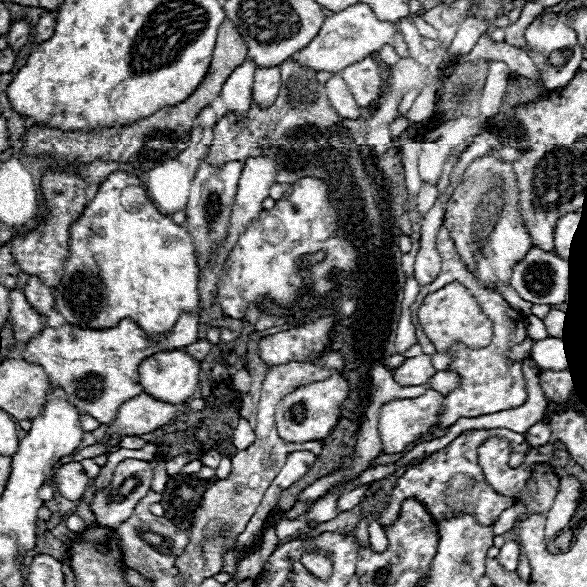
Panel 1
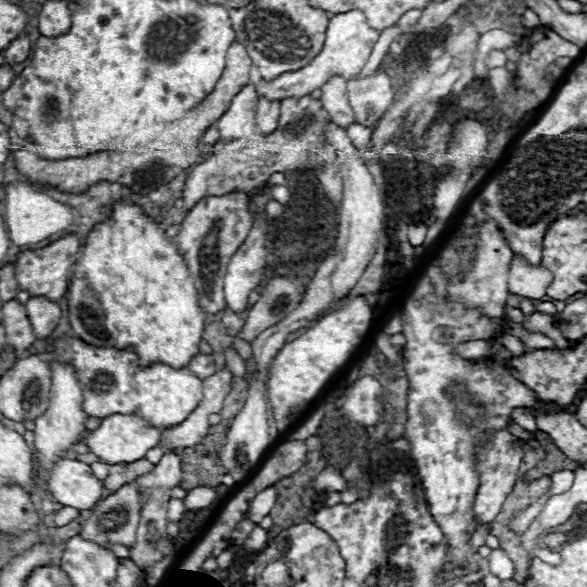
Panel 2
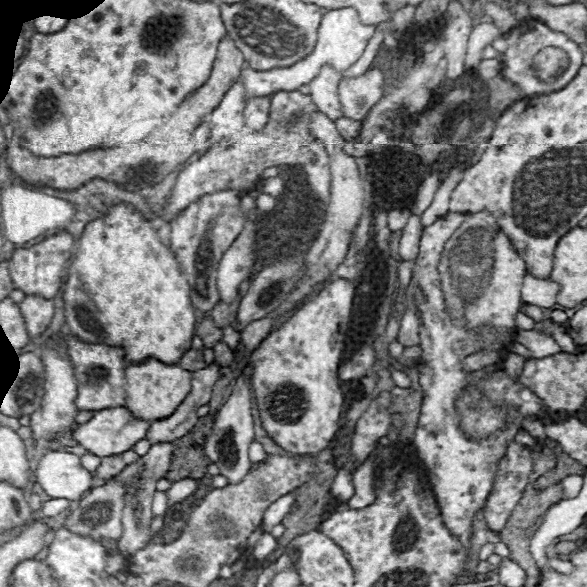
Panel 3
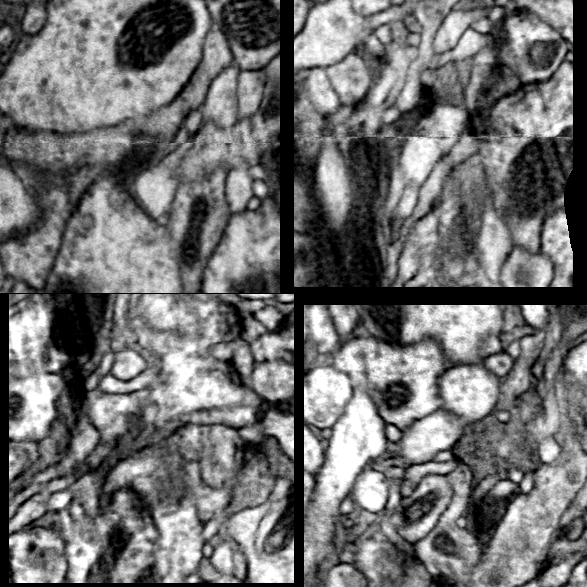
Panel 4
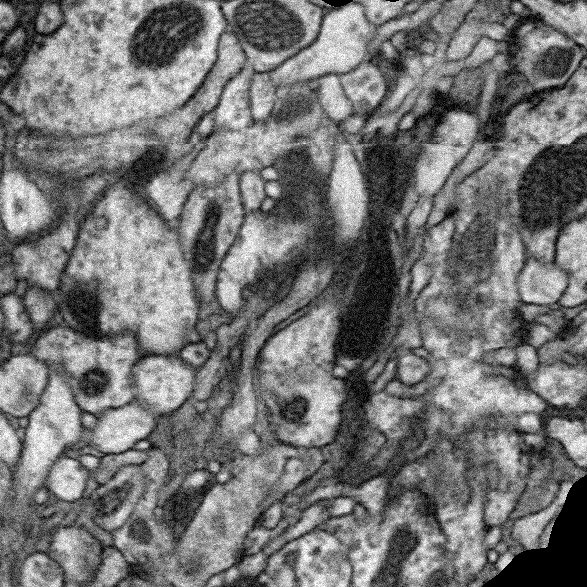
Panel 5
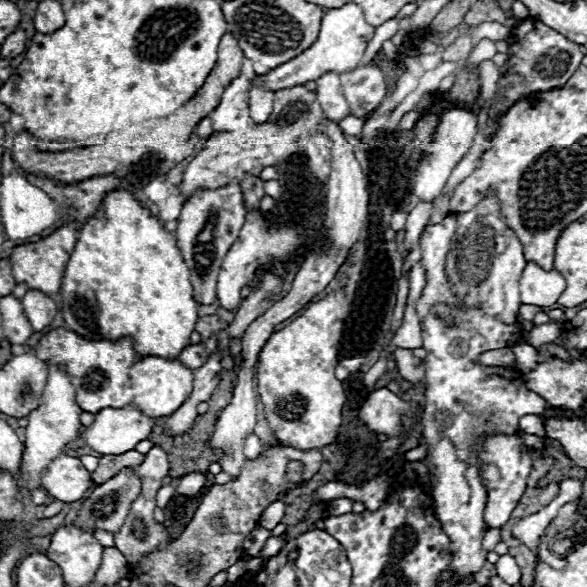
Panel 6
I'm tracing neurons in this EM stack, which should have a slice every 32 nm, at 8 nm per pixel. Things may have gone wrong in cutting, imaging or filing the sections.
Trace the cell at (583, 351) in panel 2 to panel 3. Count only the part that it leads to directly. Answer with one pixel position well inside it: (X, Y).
(563, 382)

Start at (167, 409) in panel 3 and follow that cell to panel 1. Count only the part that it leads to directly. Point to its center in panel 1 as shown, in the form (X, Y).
(173, 376)

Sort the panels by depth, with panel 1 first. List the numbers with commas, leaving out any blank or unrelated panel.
1, 4, 5, 6, 2, 3

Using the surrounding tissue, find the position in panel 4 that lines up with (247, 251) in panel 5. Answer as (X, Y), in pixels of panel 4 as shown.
(233, 250)

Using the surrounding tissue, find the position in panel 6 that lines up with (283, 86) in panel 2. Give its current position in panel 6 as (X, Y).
(275, 80)

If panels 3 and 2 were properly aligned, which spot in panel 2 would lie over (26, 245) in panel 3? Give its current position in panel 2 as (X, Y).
(31, 249)

